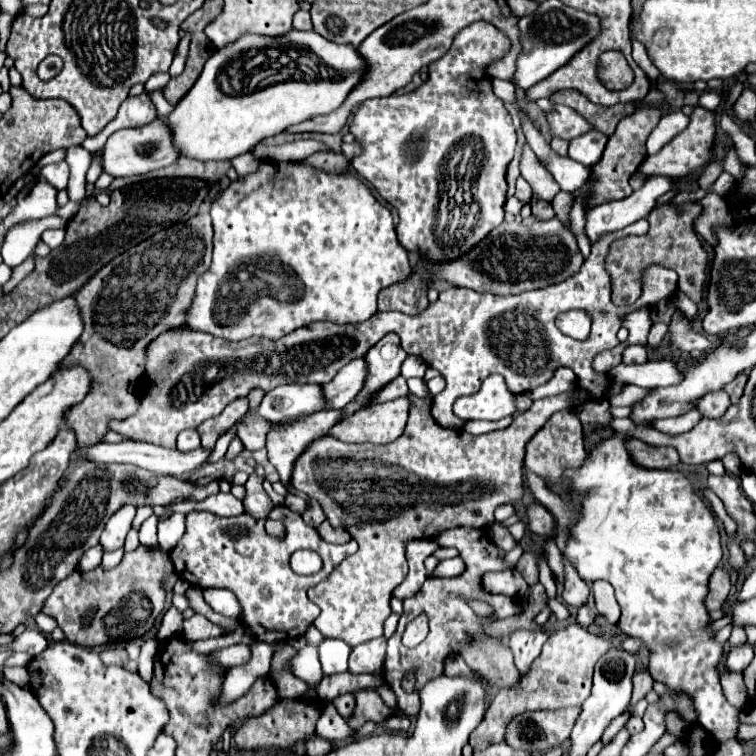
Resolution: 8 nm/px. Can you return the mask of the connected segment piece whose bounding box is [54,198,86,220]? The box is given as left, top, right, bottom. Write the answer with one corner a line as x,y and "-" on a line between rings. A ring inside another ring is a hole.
86,198
78,202
69,201
65,206
60,207
58,209
58,212
56,212
56,214
54,215
69,220
70,218
72,218
72,216
74,216
78,212
78,210
81,207
81,204
85,201
85,199

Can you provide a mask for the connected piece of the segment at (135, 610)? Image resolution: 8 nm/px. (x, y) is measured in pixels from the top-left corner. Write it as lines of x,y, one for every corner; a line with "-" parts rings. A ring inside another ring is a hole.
138,546
134,552
126,552
122,562
112,568
110,572
102,572
100,568
94,572
74,572
68,578
64,578
54,590
52,594
46,598
42,612
46,612
48,616
56,618
58,626
62,628
64,636
68,642
74,642
78,646
102,646
102,644
112,644
112,642
124,642
130,638
142,638
146,634
150,634
156,628
156,622
164,610
164,590
162,590
162,578
172,572
172,560
168,554
164,554
160,548
150,552
146,546
-
88,612
94,612
90,618
90,624
84,624
84,618

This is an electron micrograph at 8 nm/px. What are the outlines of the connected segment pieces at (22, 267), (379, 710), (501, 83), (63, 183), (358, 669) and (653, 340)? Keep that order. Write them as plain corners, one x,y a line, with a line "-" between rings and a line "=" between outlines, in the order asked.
34,256
26,258
22,264
18,264
16,268
12,268
12,278
2,286
2,288
4,288
4,294
8,294
8,292
10,292
24,276
28,276
32,270
34,270
=
362,690
356,694
356,710
354,710
354,716
348,720
348,724
358,728
368,720
374,720
380,724
382,720
386,720
396,712
398,710
386,706
386,702
374,690
=
494,78
492,88
494,88
494,94
496,94
502,102
510,102
510,104
516,102
516,88
514,88
510,82
506,82
506,80
496,80
496,78
=
66,162
48,164
40,170
40,176
46,178
56,190
62,190
68,186
68,164
=
376,638
374,642
366,642
362,646
352,648
350,652
350,672
352,674
364,674
374,672
382,662
386,654
386,638
=
652,324
652,328
650,328
650,338
648,338
648,344
646,344
646,346
656,348
656,346
662,342
662,338
664,338
666,332
668,332
668,326
666,326
666,324

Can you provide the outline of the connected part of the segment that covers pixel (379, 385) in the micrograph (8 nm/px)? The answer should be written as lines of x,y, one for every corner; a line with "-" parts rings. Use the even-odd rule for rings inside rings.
390,332
386,334
368,354
366,354
366,364
368,364
368,374
364,388
358,392
358,402
362,406
370,404
370,398
374,398
386,384
390,384
396,376
400,376
400,366
406,358
406,352
400,348
400,338
398,334

